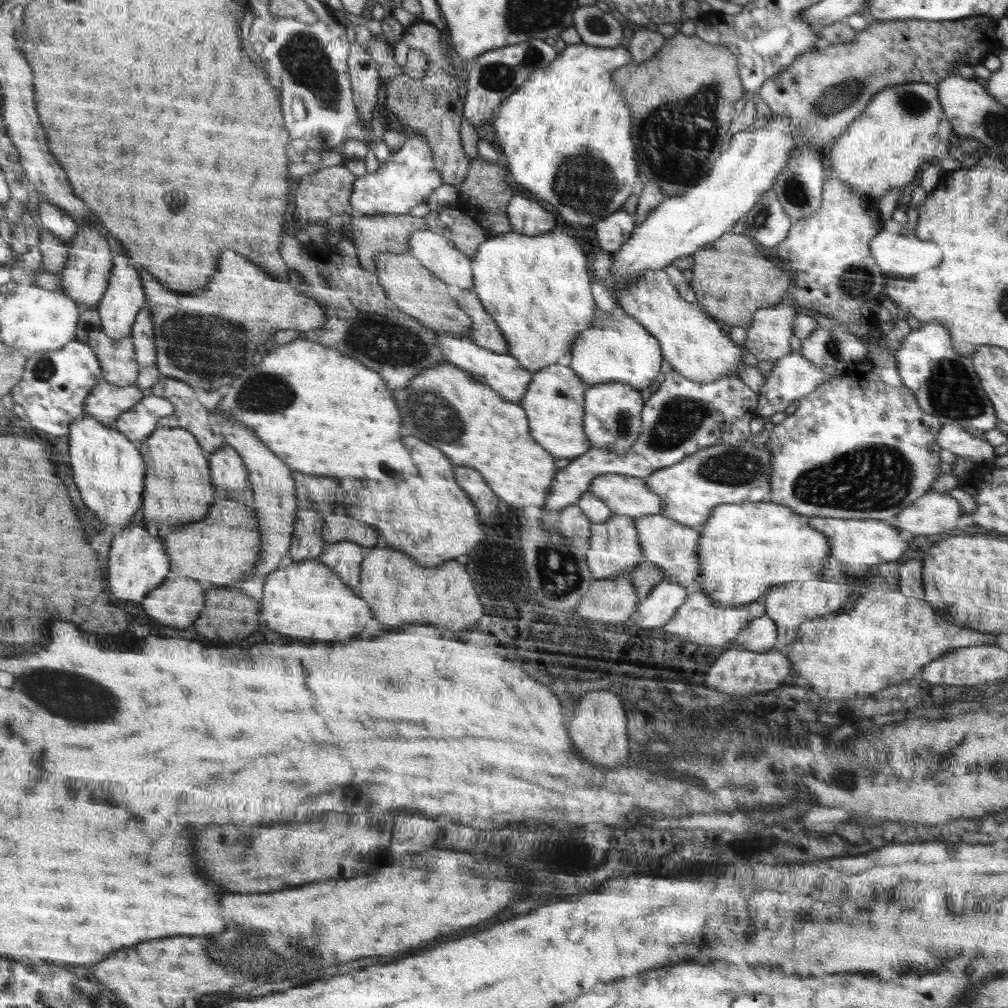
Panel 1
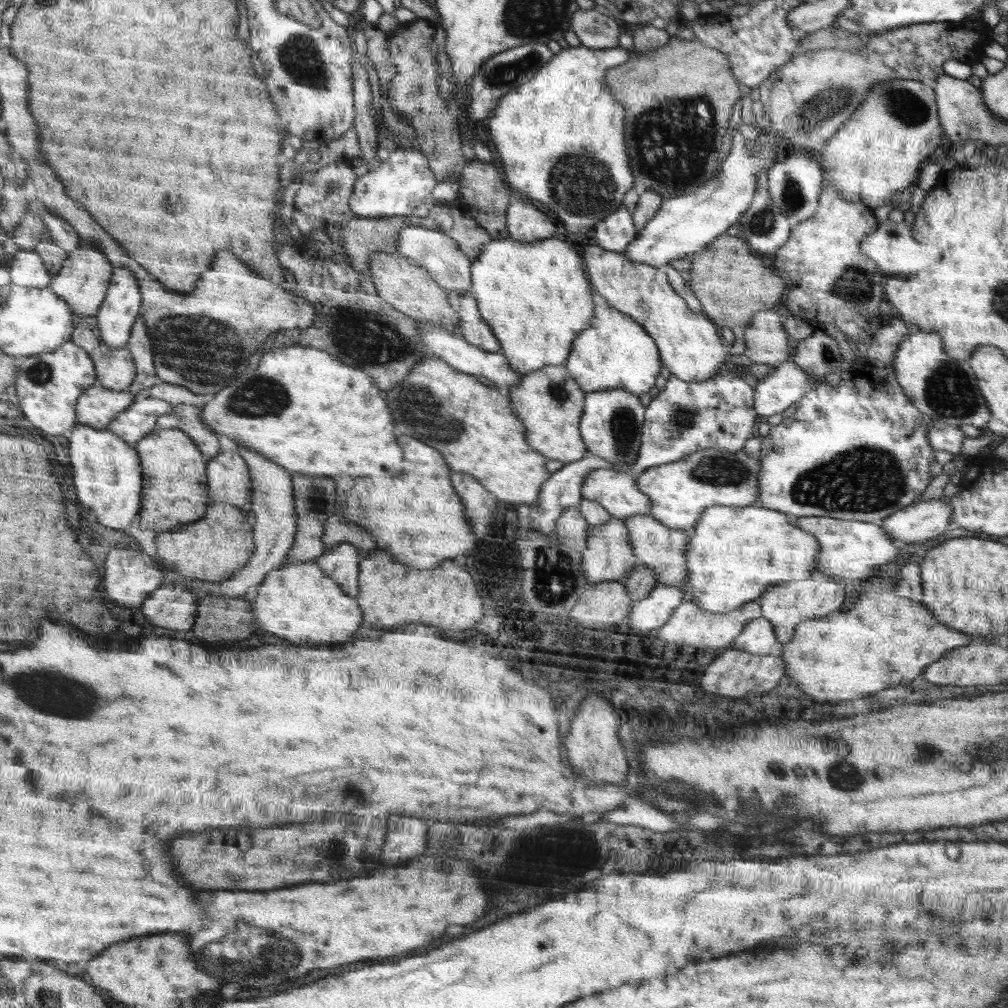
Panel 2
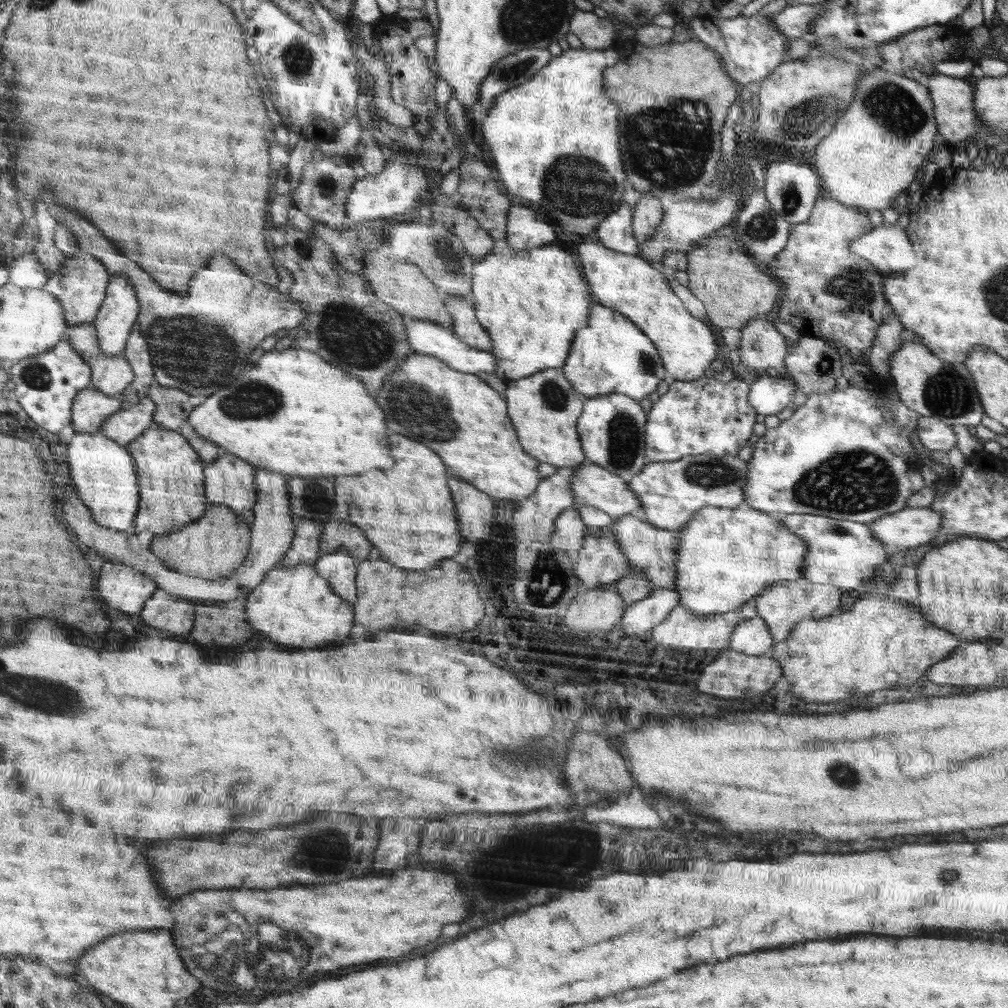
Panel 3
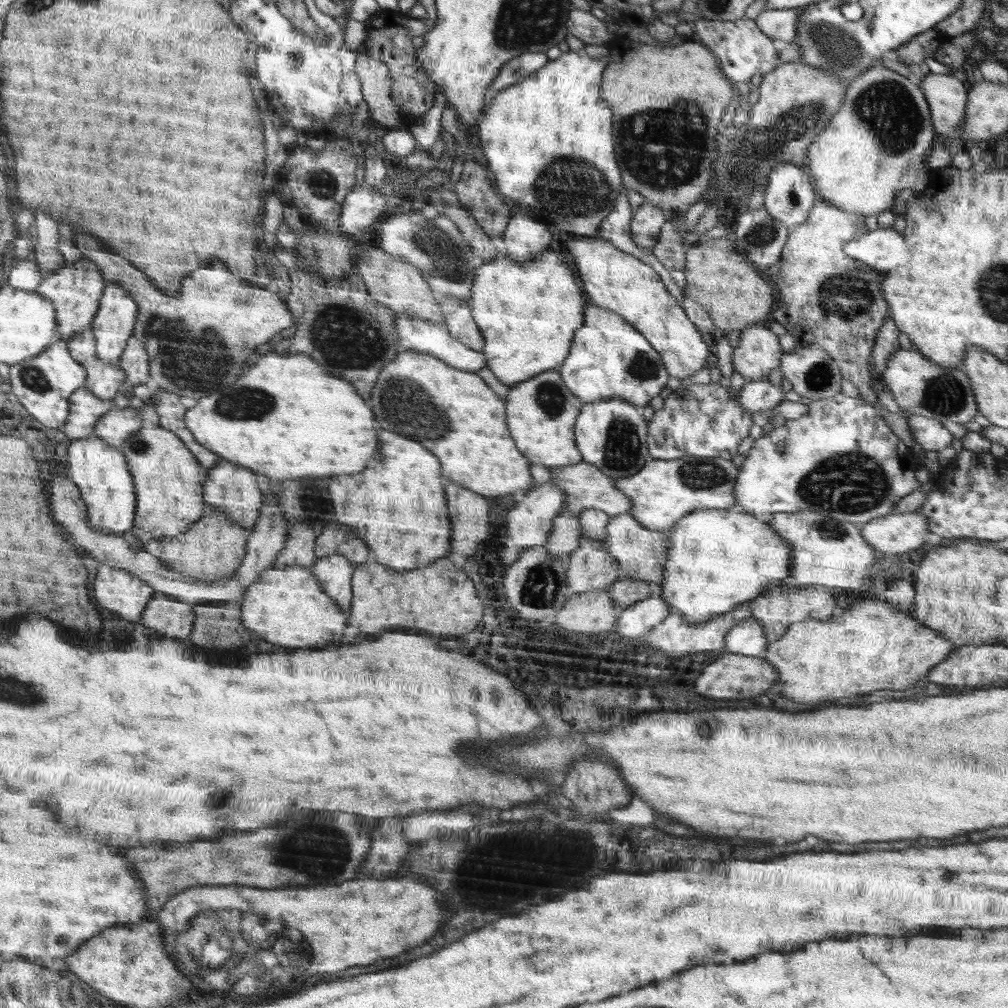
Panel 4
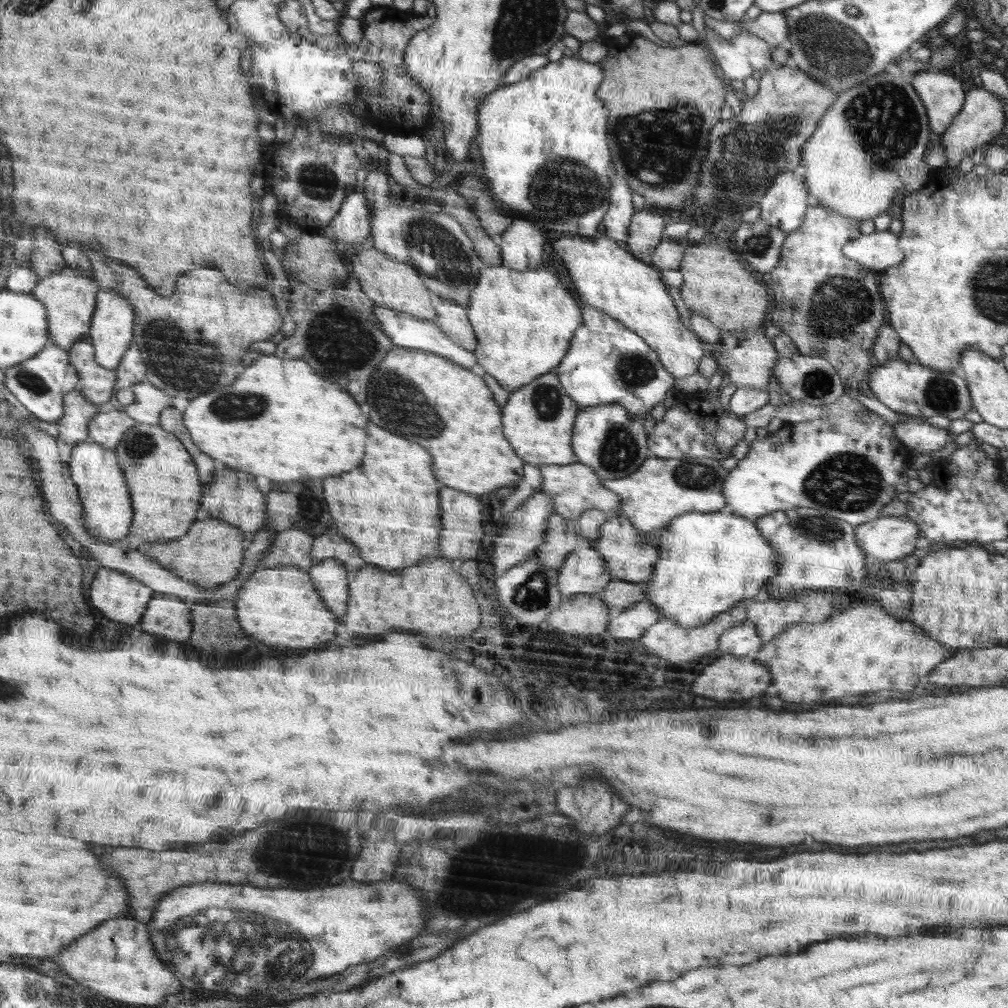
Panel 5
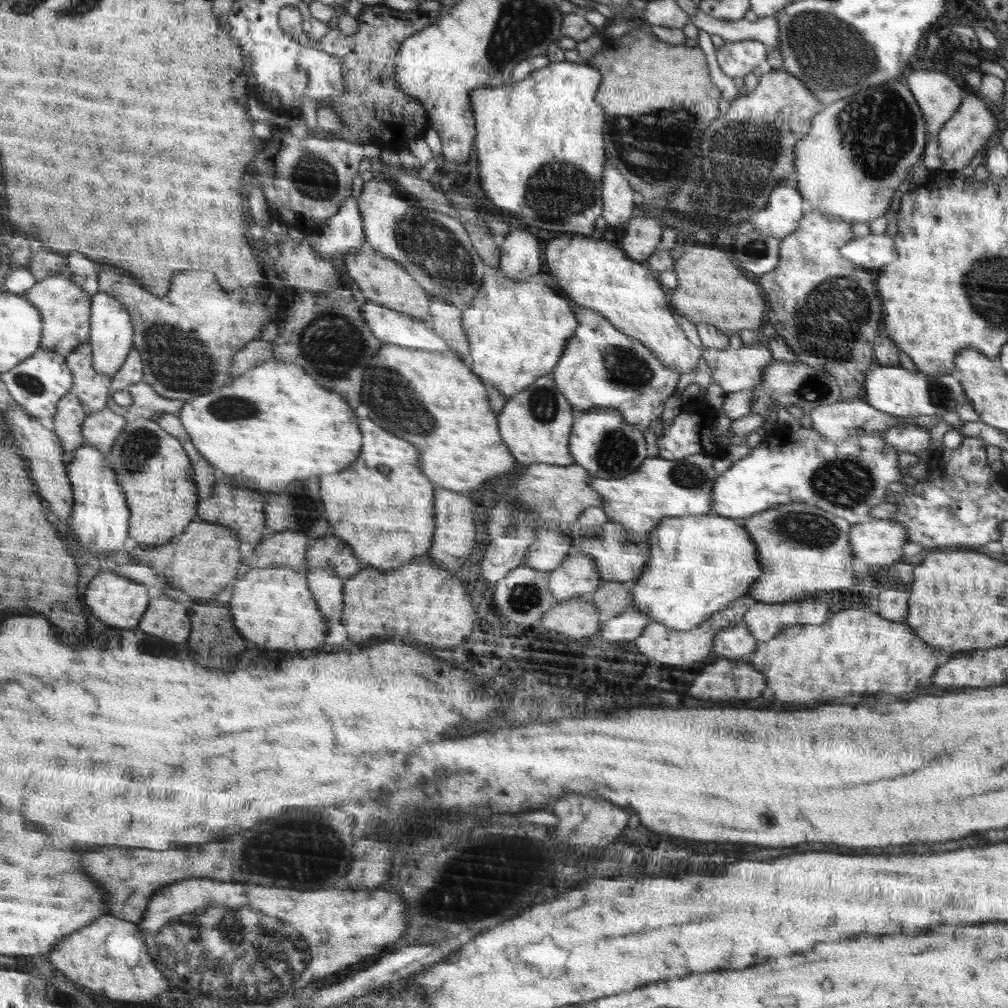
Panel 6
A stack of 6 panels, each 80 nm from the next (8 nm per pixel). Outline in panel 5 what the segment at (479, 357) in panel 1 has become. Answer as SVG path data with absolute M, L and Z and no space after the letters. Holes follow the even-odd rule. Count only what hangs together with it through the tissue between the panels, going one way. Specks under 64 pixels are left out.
M378 306L373 310L374 316L381 322L382 332L392 338L396 347L404 347L417 351L430 351L434 354L442 355L444 358L452 359L463 367L476 368L477 355L473 351L468 351L465 347L458 346L448 335L440 329L434 321L416 318L411 314L404 314L395 310L386 310L386 307ZM398 312L398 314L396 314Z

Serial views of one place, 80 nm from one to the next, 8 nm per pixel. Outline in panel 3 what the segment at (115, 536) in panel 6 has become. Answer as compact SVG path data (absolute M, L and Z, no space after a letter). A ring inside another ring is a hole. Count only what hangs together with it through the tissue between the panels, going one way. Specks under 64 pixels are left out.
M76 432L67 443L68 464L78 498L90 509L94 522L118 531L134 522L138 510L138 479L134 459L104 433Z

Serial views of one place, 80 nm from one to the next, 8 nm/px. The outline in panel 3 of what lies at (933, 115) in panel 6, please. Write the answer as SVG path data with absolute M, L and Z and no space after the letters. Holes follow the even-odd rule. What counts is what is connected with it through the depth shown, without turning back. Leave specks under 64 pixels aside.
M934 73L928 76L925 82L934 105L934 115L938 133L940 133L946 142L951 146L955 143L966 140L968 137L986 137L997 135L992 133L988 127L982 125L982 120L974 113L973 92L965 78L956 78L945 74Z

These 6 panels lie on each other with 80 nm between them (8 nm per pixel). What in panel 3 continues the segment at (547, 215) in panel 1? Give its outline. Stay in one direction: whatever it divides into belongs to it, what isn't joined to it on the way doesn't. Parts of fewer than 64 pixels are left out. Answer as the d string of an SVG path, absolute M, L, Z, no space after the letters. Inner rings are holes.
M520 205L511 206L504 238L506 246L516 251L532 250L550 245L554 238L554 228L548 221L538 220L538 213Z

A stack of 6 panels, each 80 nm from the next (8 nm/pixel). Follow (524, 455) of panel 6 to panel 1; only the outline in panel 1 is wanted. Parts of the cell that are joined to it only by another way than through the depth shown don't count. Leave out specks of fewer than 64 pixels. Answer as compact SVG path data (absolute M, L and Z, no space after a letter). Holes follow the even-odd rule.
M554 363L533 373L528 392L518 402L528 415L532 437L554 457L573 460L592 448L583 429L584 399L587 387L571 366Z

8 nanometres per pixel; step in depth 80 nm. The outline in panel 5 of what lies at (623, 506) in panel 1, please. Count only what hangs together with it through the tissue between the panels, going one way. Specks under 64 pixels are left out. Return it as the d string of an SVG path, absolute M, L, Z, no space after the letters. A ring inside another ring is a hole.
M580 462L569 465L539 465L538 466L542 475L542 482L538 487L538 491L541 490L544 494L553 498L553 509L555 514L560 514L562 518L576 521L582 513L585 513L590 509L600 509L604 512L609 510L618 514L619 508L621 507L621 498L613 491L608 490L604 485L604 480L596 473L592 466L586 466Z

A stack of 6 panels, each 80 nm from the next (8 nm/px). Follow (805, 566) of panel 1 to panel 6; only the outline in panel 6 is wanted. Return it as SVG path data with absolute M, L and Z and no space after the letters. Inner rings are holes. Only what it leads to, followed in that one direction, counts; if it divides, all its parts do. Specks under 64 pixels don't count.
M706 513L668 517L659 524L647 536L652 547L650 562L642 577L634 580L632 592L632 608L646 612L653 622L674 630L692 630L712 614L727 609L734 601L750 594L754 582L764 573L764 567L760 563L760 550L757 550L757 543L753 542L752 535L745 530L741 519Z

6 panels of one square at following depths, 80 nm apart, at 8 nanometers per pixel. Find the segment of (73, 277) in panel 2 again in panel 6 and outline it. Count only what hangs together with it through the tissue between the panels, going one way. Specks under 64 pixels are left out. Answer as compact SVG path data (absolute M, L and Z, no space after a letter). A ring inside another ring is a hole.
M59 273L36 281L36 284L24 295L41 313L43 321L42 350L53 350L67 357L78 346L89 342L92 297L84 287Z

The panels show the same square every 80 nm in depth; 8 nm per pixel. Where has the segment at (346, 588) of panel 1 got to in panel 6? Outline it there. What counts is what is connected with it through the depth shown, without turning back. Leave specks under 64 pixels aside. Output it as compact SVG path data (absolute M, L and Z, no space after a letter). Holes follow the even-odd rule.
M275 566L261 569L245 569L236 579L232 598L229 606L237 620L237 630L246 634L246 640L254 642L256 646L262 646L266 650L306 650L316 648L324 642L326 636L326 624L322 620L322 612L316 604L316 598L312 598L313 592L306 586L306 577L300 571L289 566Z

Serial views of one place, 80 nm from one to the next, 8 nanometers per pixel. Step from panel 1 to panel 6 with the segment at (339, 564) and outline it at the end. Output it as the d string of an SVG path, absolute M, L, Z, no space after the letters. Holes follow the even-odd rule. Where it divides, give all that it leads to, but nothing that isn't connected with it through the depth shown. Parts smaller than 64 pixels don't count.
M332 567L314 568L308 571L309 574L309 590L313 592L318 604L322 604L319 608L322 612L326 612L326 618L330 618L330 628L340 624L342 618L342 608L344 608L344 598L342 598L342 580L336 575Z

